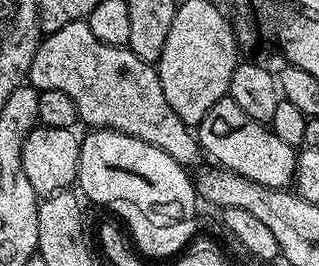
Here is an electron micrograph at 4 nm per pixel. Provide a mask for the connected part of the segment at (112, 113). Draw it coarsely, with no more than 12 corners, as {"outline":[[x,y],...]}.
{"outline":[[85,20],[45,35],[28,82],[72,96],[87,127],[187,168],[195,131],[157,69]]}

